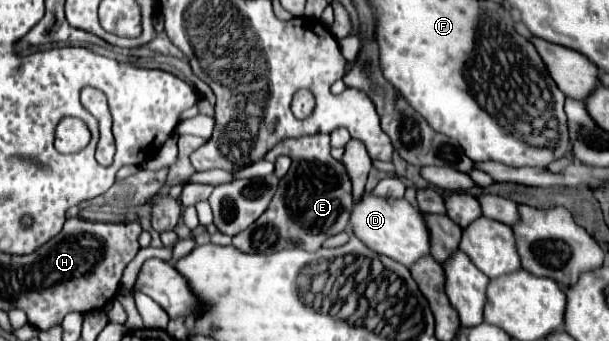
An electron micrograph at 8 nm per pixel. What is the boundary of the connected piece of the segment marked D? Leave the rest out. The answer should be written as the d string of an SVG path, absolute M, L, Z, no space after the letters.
M365 193L361 201L353 205L351 223L353 235L361 239L371 251L391 257L405 267L411 267L417 259L429 255L429 231L419 213L419 209L411 207L405 199L383 199L377 195Z

